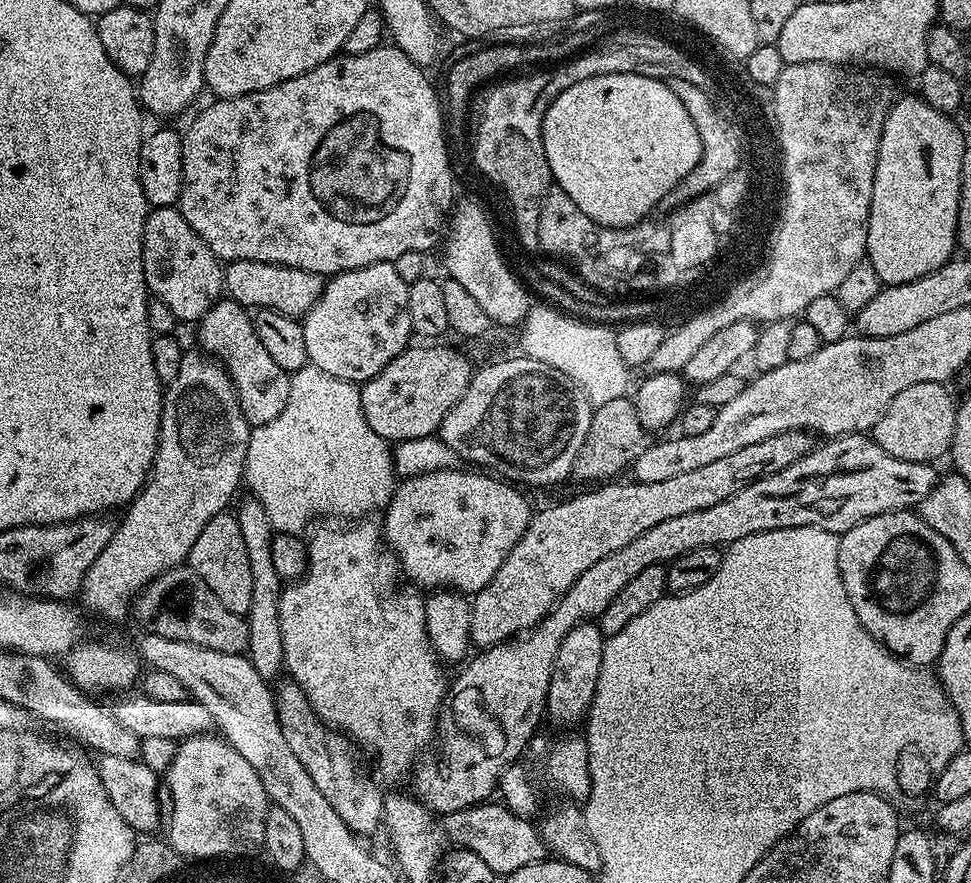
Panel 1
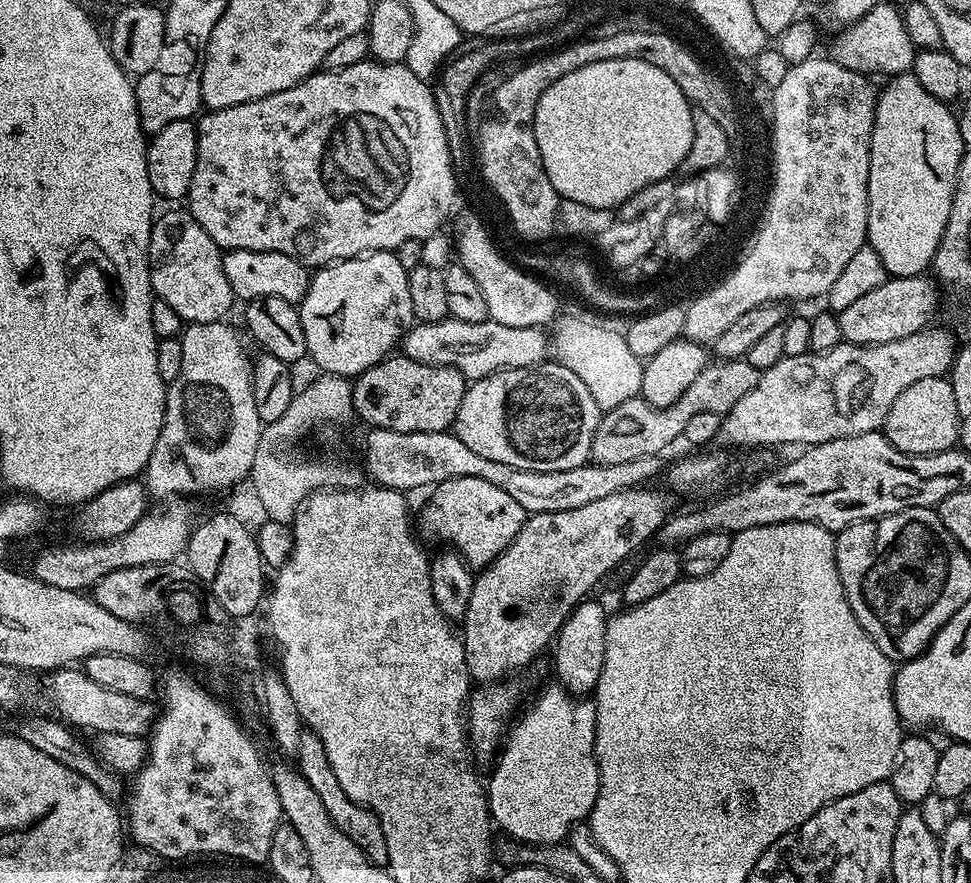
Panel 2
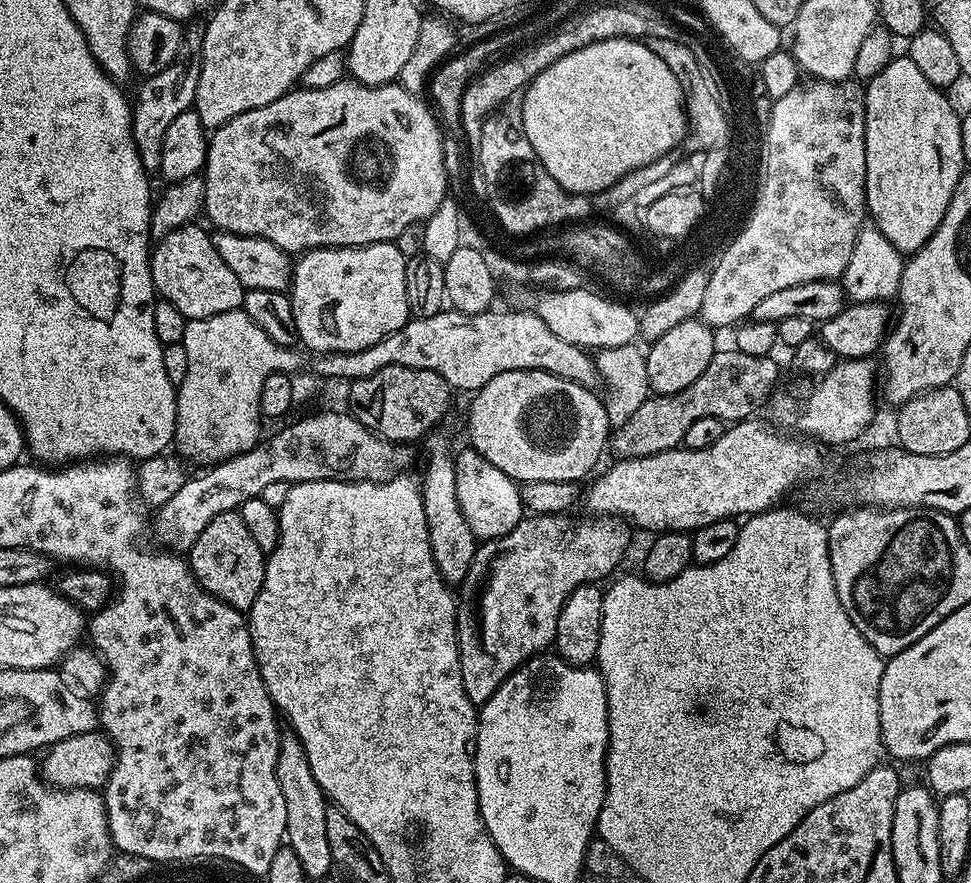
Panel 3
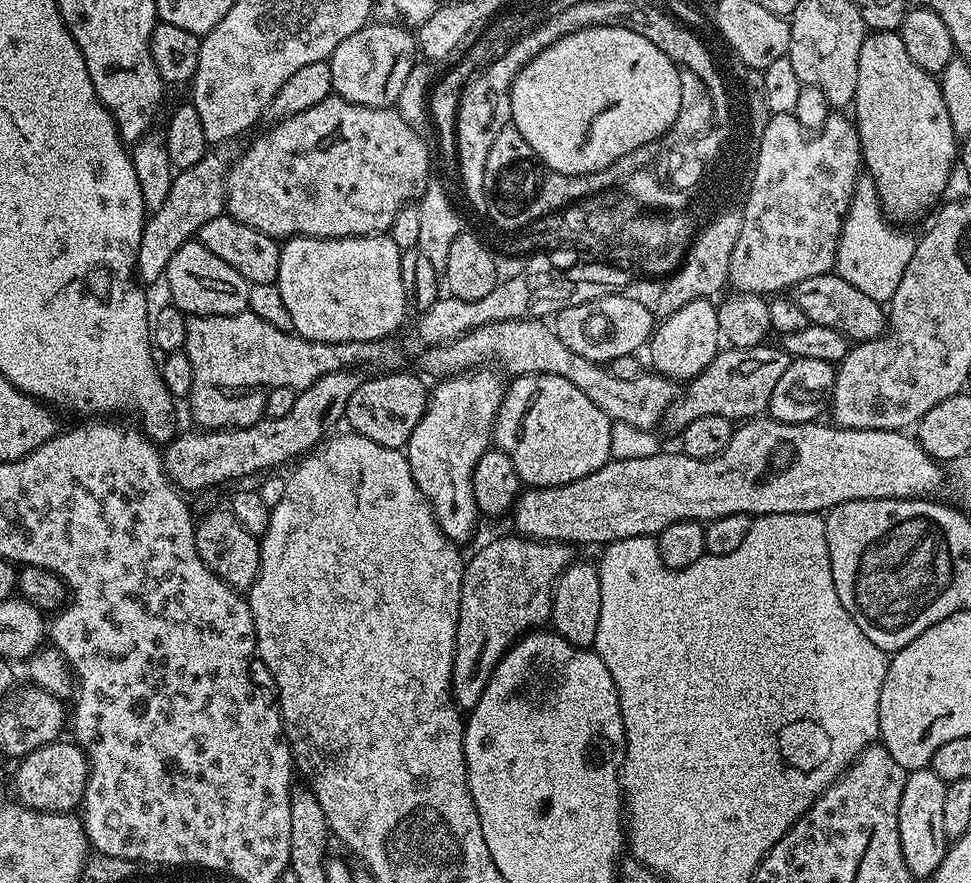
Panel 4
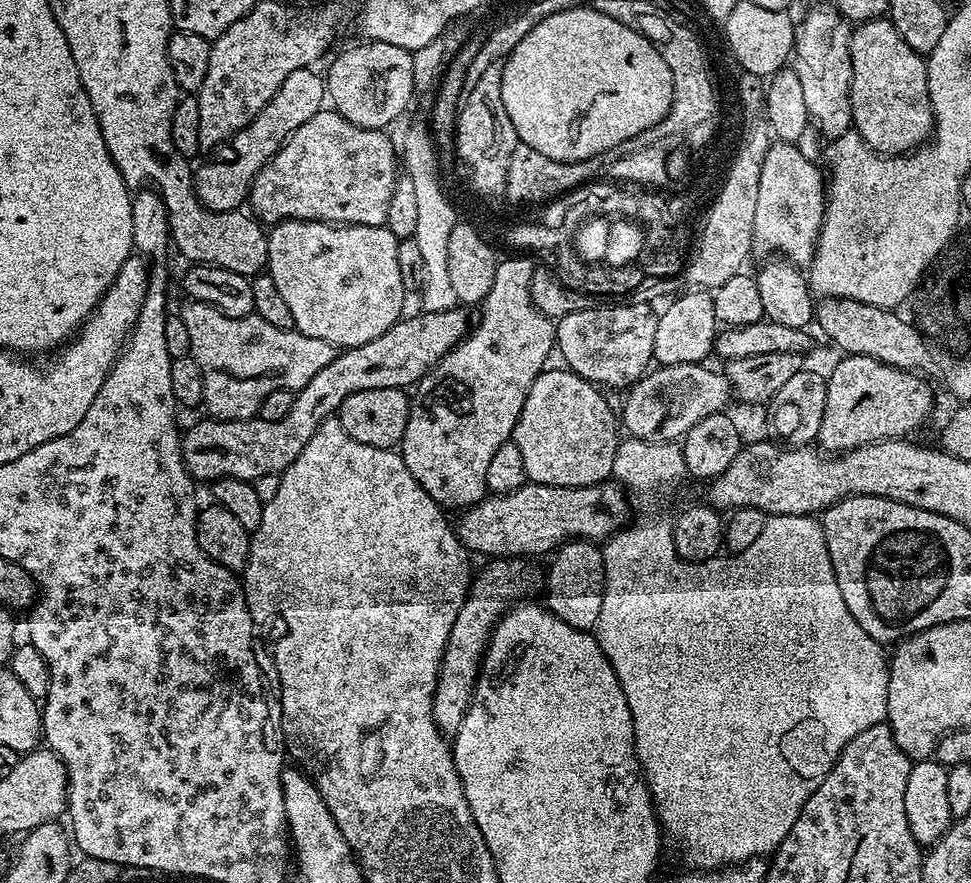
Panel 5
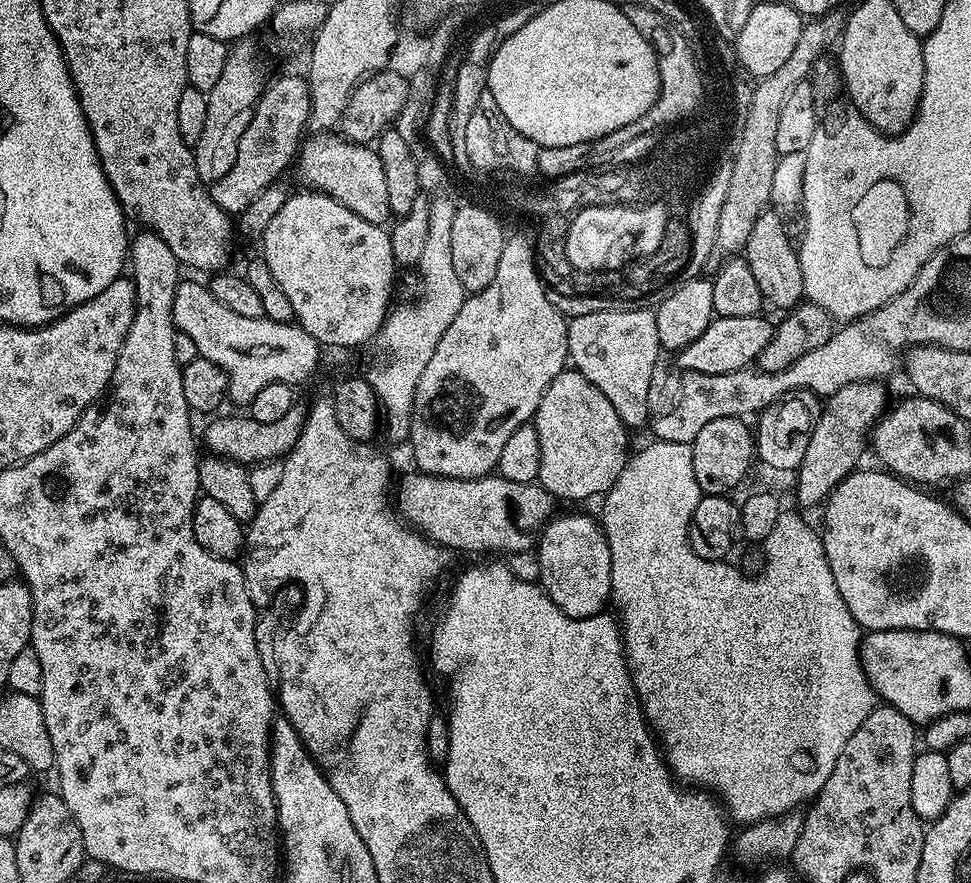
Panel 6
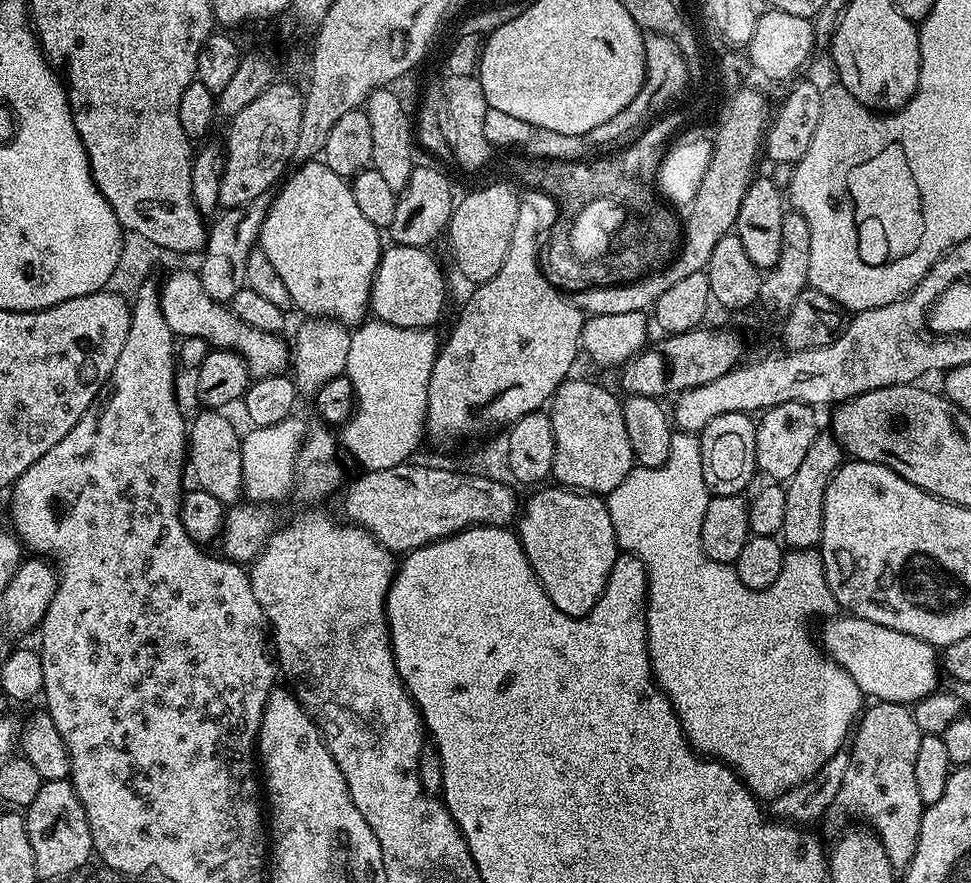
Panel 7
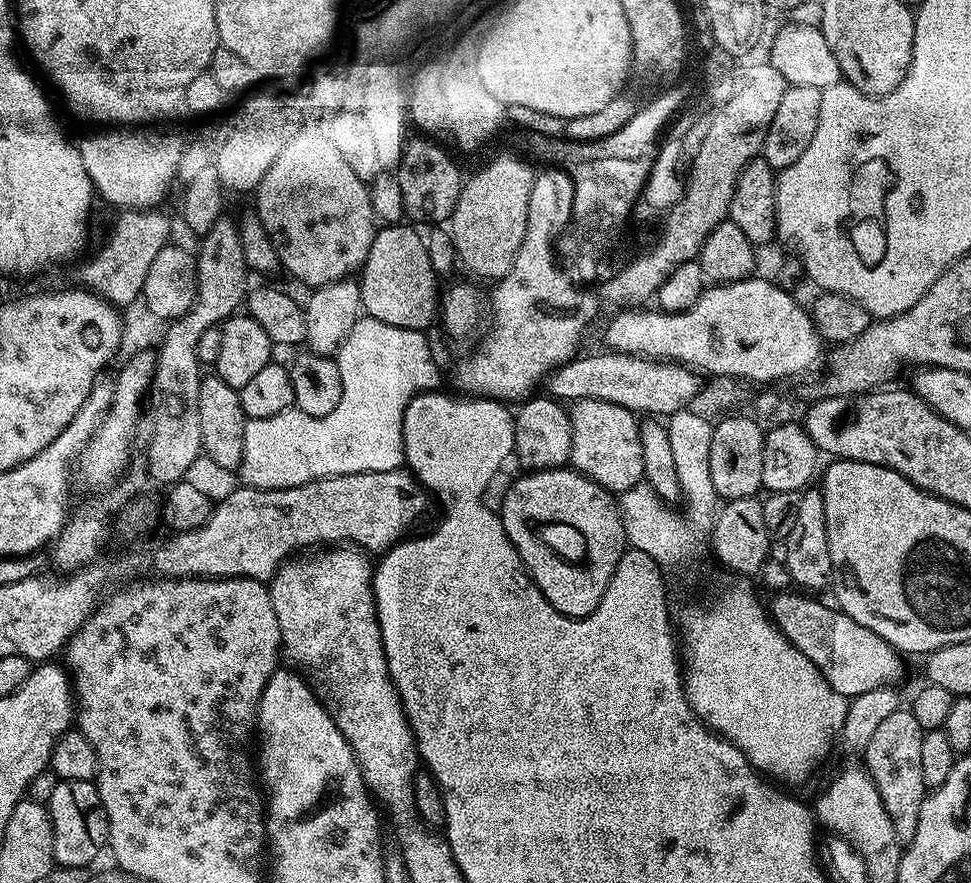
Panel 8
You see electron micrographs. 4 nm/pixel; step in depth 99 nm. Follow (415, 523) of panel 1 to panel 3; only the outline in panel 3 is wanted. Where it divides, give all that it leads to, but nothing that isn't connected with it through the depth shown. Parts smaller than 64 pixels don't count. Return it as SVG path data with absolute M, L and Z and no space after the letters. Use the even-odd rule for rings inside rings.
M465 450L464 453L455 457L456 462L456 493L458 494L458 506L462 506L462 514L466 514L466 522L470 524L470 530L474 533L477 541L497 540L499 536L510 534L514 526L518 526L525 519L526 509L520 497L520 484L511 480L498 466L490 466L486 458L482 458L477 452Z

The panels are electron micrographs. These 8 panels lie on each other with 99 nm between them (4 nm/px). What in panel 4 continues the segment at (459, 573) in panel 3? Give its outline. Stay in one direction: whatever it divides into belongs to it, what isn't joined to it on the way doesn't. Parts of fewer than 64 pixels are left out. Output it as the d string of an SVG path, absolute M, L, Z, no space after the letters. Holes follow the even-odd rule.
M485 366L470 372L462 372L458 376L441 379L437 384L440 385L436 389L434 387L431 389L424 416L410 434L406 455L410 462L410 474L418 490L422 490L426 502L430 502L432 513L442 534L446 534L446 538L453 544L464 546L464 543L475 534L476 523L482 520L482 513L476 504L474 494L474 468L478 466L482 454L488 451L493 443L496 415L504 401L506 380L499 371Z

